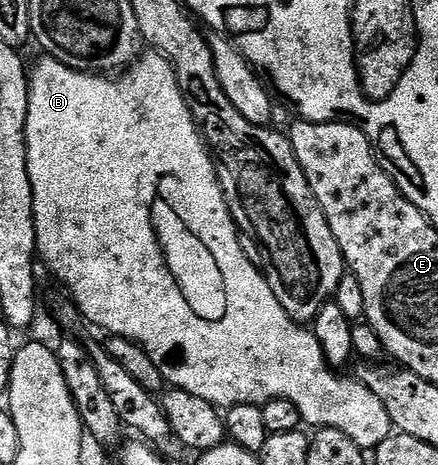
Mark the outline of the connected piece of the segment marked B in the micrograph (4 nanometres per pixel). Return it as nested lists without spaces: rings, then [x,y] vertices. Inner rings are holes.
[[[150,49],[147,52],[147,55],[146,52],[139,54],[137,60],[117,77],[77,71],[58,59],[49,57],[42,57],[29,72],[26,168],[32,181],[34,224],[41,262],[43,259],[55,277],[70,290],[69,298],[81,311],[83,320],[90,322],[91,319],[96,326],[110,331],[106,333],[111,336],[119,335],[139,343],[144,353],[152,357],[156,369],[160,369],[163,380],[171,388],[193,393],[196,397],[204,397],[204,401],[219,409],[245,403],[261,405],[271,399],[287,399],[292,401],[292,405],[296,405],[296,409],[302,415],[303,424],[311,423],[314,429],[323,427],[338,429],[363,449],[379,447],[392,434],[390,418],[384,405],[380,405],[376,393],[369,391],[357,379],[353,377],[345,379],[342,373],[336,373],[335,368],[327,363],[320,341],[316,341],[313,330],[309,326],[294,322],[292,317],[288,317],[288,313],[284,313],[284,305],[276,301],[276,293],[272,293],[272,285],[268,285],[260,267],[244,255],[244,249],[240,249],[238,240],[239,229],[234,224],[234,218],[230,216],[218,180],[218,172],[214,170],[214,160],[202,132],[192,117],[190,106],[186,104],[186,97],[180,89],[174,67],[157,51]]]

